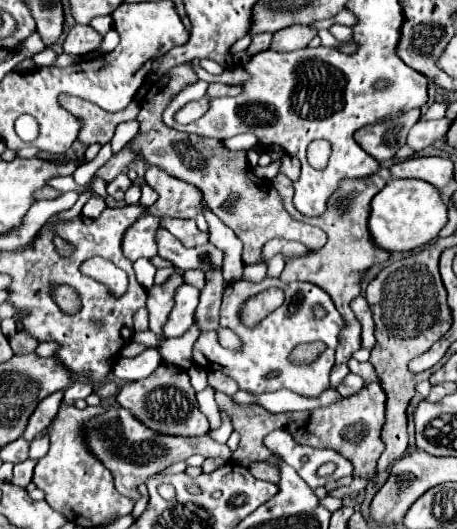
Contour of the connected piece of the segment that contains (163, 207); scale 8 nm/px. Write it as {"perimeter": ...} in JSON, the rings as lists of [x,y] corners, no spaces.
{"perimeter":[[[149,167],[145,173],[145,181],[159,193],[155,205],[149,207],[149,213],[159,217],[183,217],[195,219],[201,213],[203,195],[197,187],[191,187],[171,175],[167,175],[159,167]]]}

